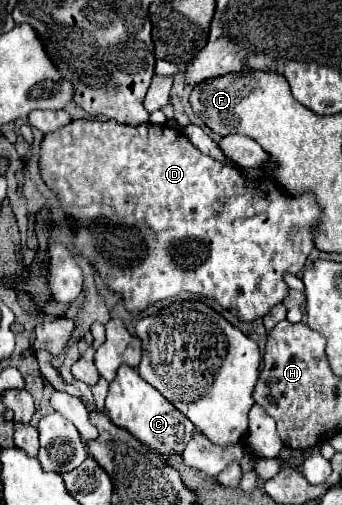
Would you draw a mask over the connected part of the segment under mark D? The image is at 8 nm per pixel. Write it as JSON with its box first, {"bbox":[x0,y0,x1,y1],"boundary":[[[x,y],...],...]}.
{"bbox":[38,120,320,320],"boundary":[[[72,120],[68,126],[60,128],[54,134],[46,134],[42,144],[40,144],[40,158],[38,158],[38,168],[40,176],[46,182],[46,186],[58,196],[62,210],[70,216],[74,222],[74,248],[88,260],[88,264],[100,274],[104,286],[116,294],[122,296],[124,306],[128,312],[142,312],[148,306],[178,296],[180,292],[192,292],[198,296],[206,296],[216,300],[222,308],[232,310],[240,320],[256,320],[262,318],[270,312],[272,306],[280,304],[286,294],[288,286],[282,280],[284,272],[298,274],[306,262],[306,256],[314,248],[312,244],[312,232],[310,226],[318,218],[320,210],[314,202],[312,196],[302,196],[302,198],[286,198],[280,192],[280,186],[268,180],[260,180],[258,186],[246,184],[244,178],[230,168],[224,162],[218,162],[206,154],[202,154],[184,134],[176,132],[174,128],[168,126],[154,126],[154,124],[140,124],[140,126],[128,126],[128,124],[118,124],[114,120],[100,122],[100,120]]]}

